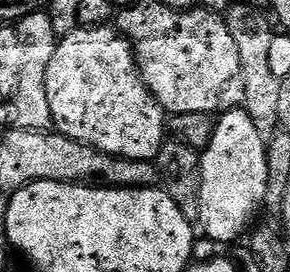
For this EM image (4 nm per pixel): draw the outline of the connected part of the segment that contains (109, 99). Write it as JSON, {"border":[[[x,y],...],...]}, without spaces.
{"border":[[[78,27],[60,38],[45,72],[45,91],[52,128],[84,145],[129,161],[149,161],[167,141],[167,117],[149,89],[141,82],[129,42],[113,27]]]}

